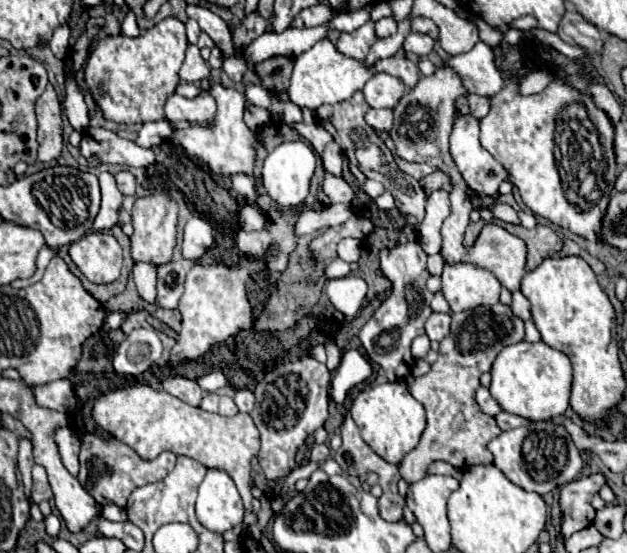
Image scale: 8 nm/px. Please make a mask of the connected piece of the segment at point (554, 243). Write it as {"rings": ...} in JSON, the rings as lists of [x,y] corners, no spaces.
{"rings":[[[506,223],[506,231],[520,237],[528,247],[528,265],[526,269],[532,271],[538,267],[544,259],[554,257],[562,251],[562,239],[546,225],[536,225],[534,229],[524,229],[520,225]]]}

